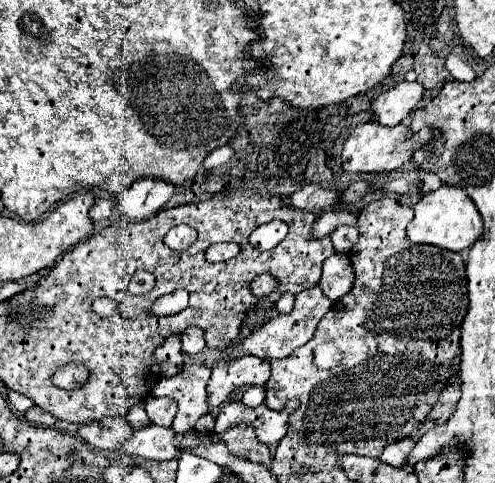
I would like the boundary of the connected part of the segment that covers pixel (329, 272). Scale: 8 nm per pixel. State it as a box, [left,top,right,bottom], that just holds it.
[318,253,354,301]

